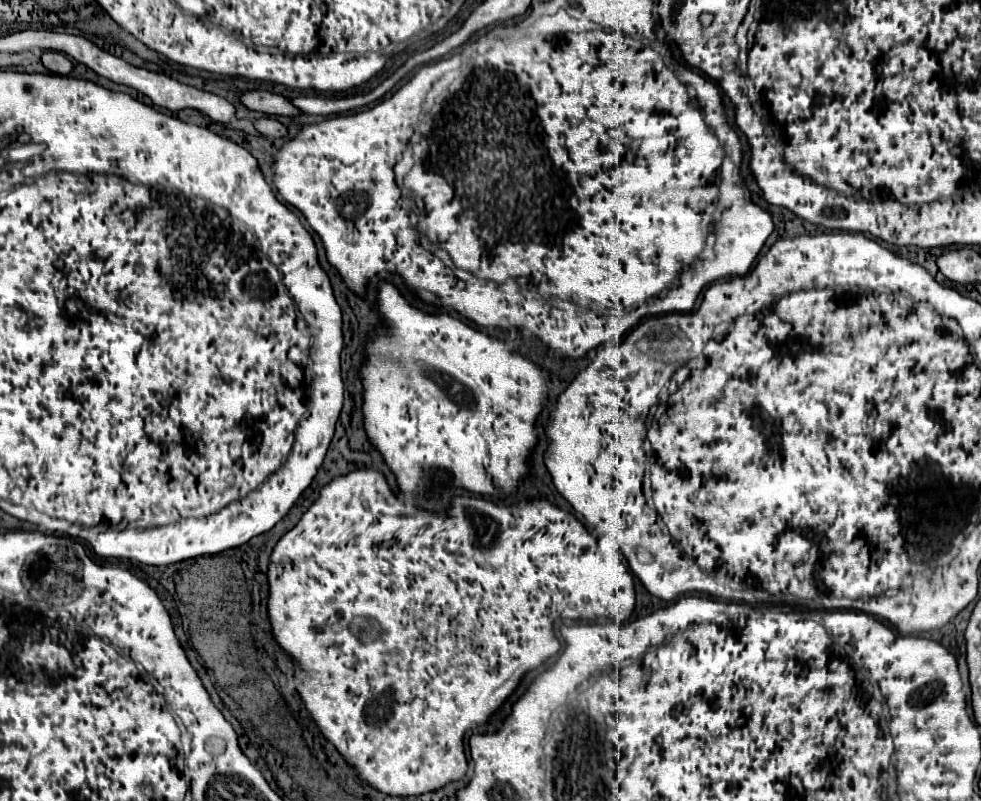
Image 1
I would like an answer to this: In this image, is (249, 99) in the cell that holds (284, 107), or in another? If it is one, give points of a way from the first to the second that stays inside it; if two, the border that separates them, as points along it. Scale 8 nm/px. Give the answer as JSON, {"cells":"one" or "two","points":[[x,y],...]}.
{"cells":"one","points":[[268,104]]}

